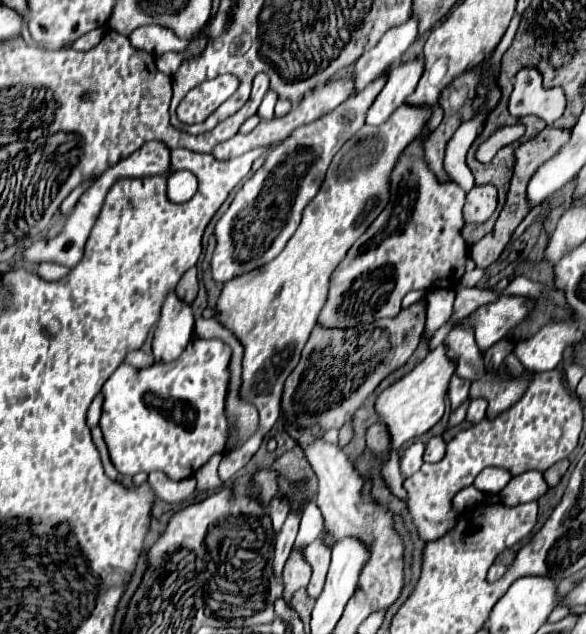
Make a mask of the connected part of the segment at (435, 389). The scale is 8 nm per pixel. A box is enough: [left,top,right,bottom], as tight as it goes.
[375,346,455,502]

